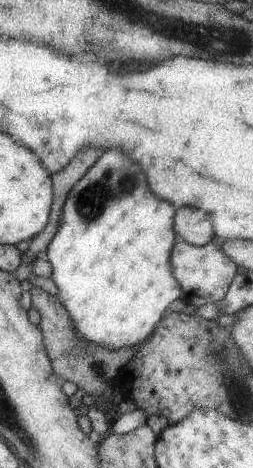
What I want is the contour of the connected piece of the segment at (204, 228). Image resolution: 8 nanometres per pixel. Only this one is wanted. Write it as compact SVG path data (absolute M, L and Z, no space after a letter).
M179 207L179 213L175 213L174 229L175 237L193 246L203 246L214 237L207 215L193 207Z

